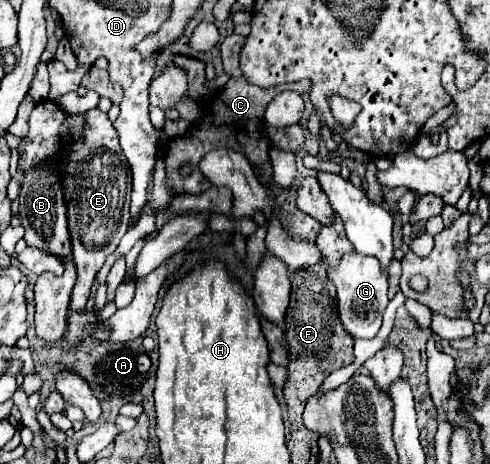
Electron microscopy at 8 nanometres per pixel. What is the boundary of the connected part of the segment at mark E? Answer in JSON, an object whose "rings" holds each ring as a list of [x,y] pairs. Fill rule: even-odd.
{"rings":[[[90,110],[90,112],[86,114],[86,128],[84,128],[84,132],[86,132],[86,134],[84,134],[84,142],[80,142],[80,144],[76,144],[76,148],[74,148],[72,152],[68,152],[68,154],[70,154],[70,158],[66,160],[66,164],[62,164],[62,168],[66,170],[66,178],[64,178],[64,194],[66,194],[66,202],[68,202],[68,226],[70,226],[70,236],[72,236],[72,252],[74,252],[74,262],[76,262],[76,270],[78,270],[78,282],[76,282],[76,286],[74,286],[74,290],[72,290],[72,302],[70,302],[70,308],[72,308],[72,310],[80,310],[80,308],[84,308],[84,306],[86,306],[86,298],[88,298],[88,292],[90,292],[90,286],[92,286],[92,282],[94,282],[94,278],[96,278],[96,272],[98,272],[98,270],[102,268],[102,264],[104,264],[104,260],[106,260],[106,258],[108,258],[108,256],[110,256],[110,254],[112,254],[112,252],[116,250],[116,246],[118,246],[118,242],[120,242],[120,238],[122,238],[122,236],[126,234],[126,230],[128,230],[128,226],[130,226],[130,190],[132,190],[132,172],[128,170],[128,162],[126,162],[126,158],[124,158],[124,154],[122,154],[122,150],[120,150],[120,144],[118,144],[118,132],[116,132],[116,130],[114,130],[114,132],[110,132],[110,128],[112,128],[112,124],[110,124],[110,120],[108,120],[108,116],[106,116],[104,112],[100,112],[100,110]],[[82,146],[90,150],[90,152],[88,152],[90,156],[88,156],[88,154],[76,154],[76,152],[78,152],[78,150],[80,150]]]}

